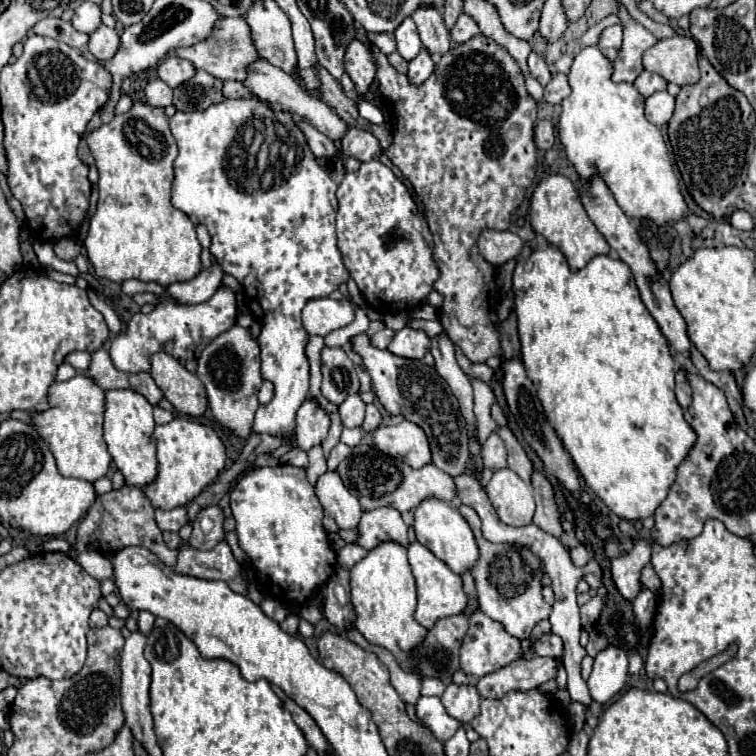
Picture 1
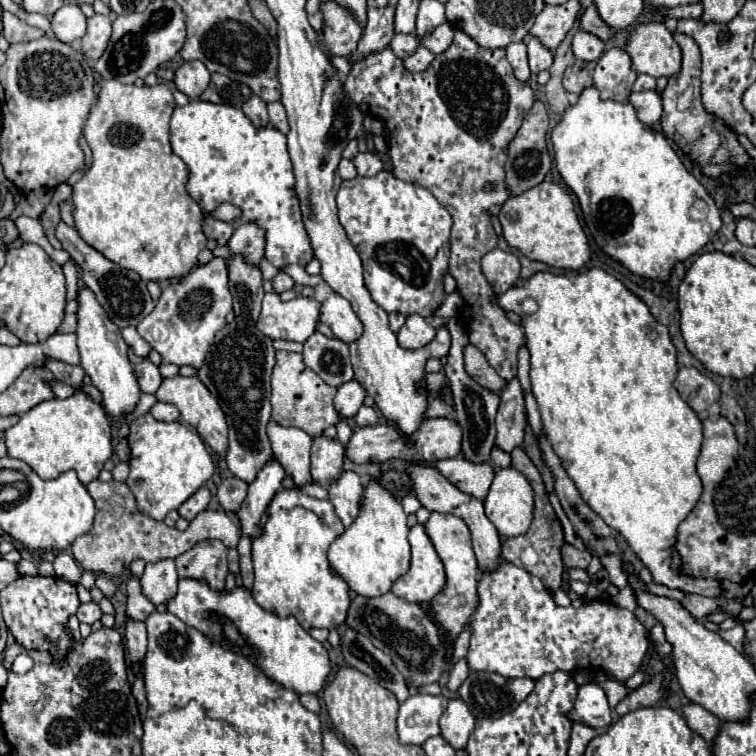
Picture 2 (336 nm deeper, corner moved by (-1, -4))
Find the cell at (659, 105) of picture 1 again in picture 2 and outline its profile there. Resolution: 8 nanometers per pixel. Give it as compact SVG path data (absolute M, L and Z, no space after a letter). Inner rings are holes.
M639 91L639 93L631 93L629 97L631 105L637 111L637 117L641 123L645 125L653 125L661 119L663 107L661 107L661 95L657 91Z

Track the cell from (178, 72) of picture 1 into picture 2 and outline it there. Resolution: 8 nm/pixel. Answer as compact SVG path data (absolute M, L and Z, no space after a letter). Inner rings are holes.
M185 61L175 71L175 87L189 95L189 99L197 99L209 85L209 71L201 61Z

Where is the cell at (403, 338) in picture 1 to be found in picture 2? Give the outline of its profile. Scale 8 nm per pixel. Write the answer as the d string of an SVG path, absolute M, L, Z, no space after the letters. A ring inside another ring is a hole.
M409 315L405 325L397 333L399 345L405 349L421 349L427 343L431 343L433 337L435 329L421 315Z

